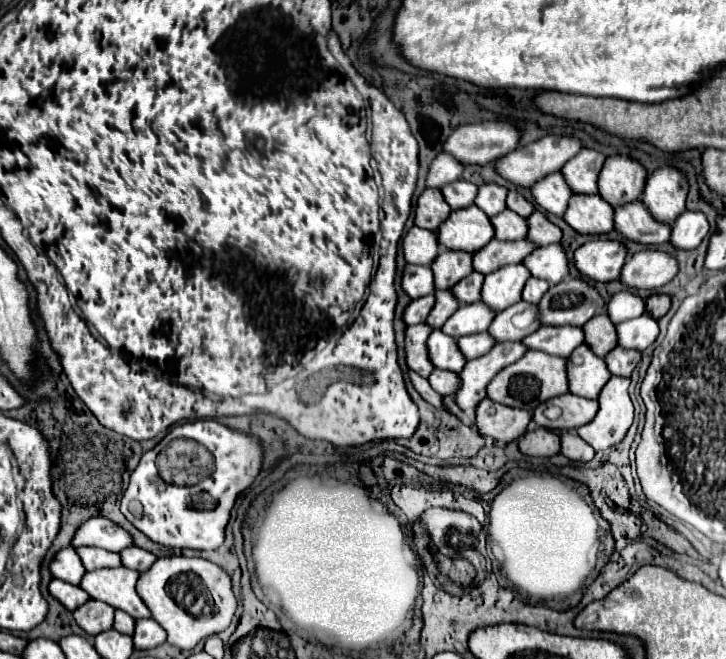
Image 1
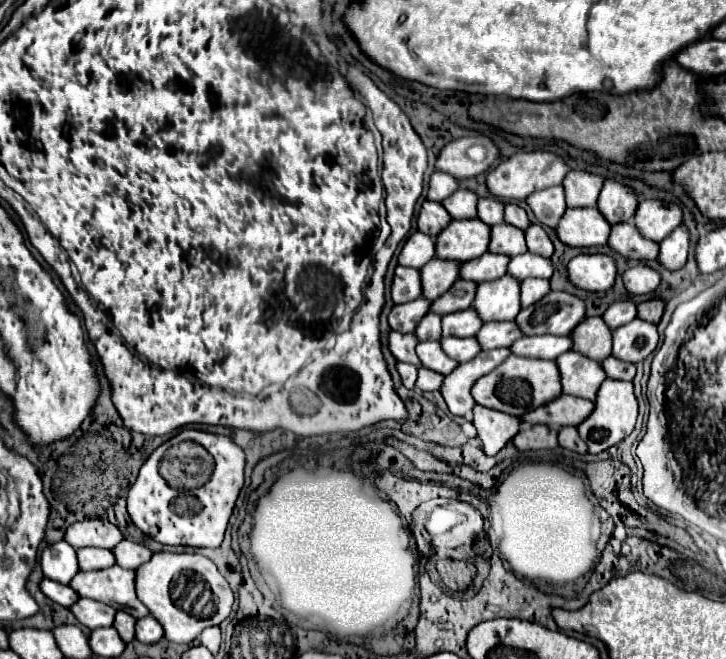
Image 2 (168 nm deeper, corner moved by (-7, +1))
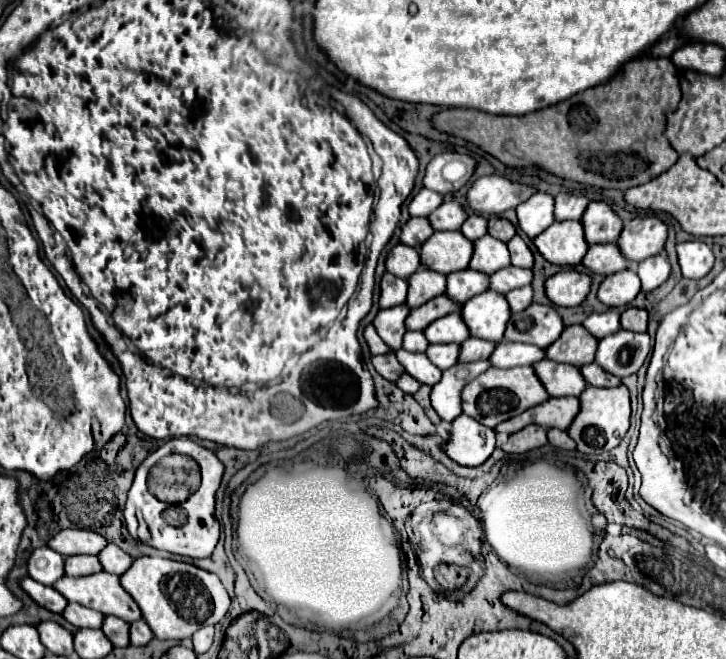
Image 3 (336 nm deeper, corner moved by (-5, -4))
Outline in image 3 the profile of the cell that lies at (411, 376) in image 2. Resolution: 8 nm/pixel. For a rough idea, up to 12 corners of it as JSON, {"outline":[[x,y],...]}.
{"outline":[[395,353],[375,355],[373,365],[393,383],[405,373]]}

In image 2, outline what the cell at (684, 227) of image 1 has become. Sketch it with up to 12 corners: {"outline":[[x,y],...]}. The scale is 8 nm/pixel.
{"outline":[[679,226],[659,244],[657,262],[679,270],[689,252],[687,228]]}

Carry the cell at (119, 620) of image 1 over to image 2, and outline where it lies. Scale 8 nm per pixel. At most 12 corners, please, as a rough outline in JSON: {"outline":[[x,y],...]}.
{"outline":[[117,612],[113,628],[121,640],[135,638],[135,618]]}

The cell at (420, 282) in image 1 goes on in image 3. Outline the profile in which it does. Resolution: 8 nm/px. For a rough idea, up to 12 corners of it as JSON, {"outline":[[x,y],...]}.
{"outline":[[391,273],[381,279],[383,309],[407,301],[407,281]]}

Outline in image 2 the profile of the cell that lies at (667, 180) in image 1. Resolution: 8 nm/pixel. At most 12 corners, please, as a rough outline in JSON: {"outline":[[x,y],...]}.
{"outline":[[643,200],[635,226],[643,238],[661,242],[681,224],[681,208]]}

